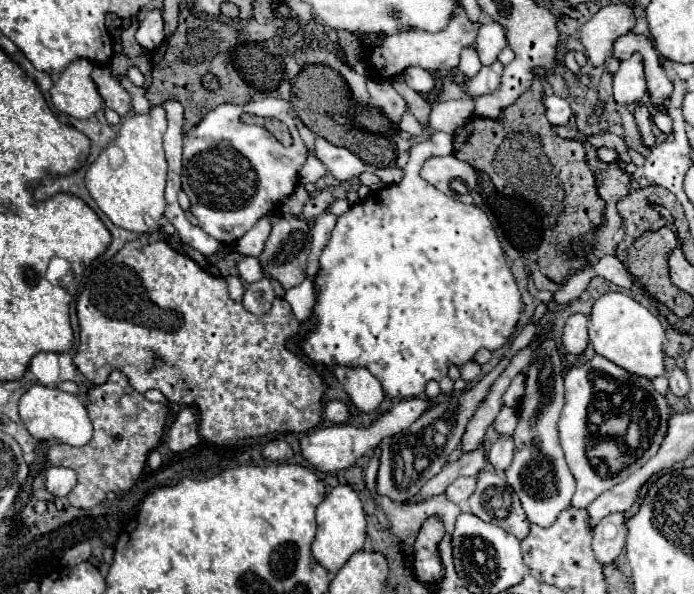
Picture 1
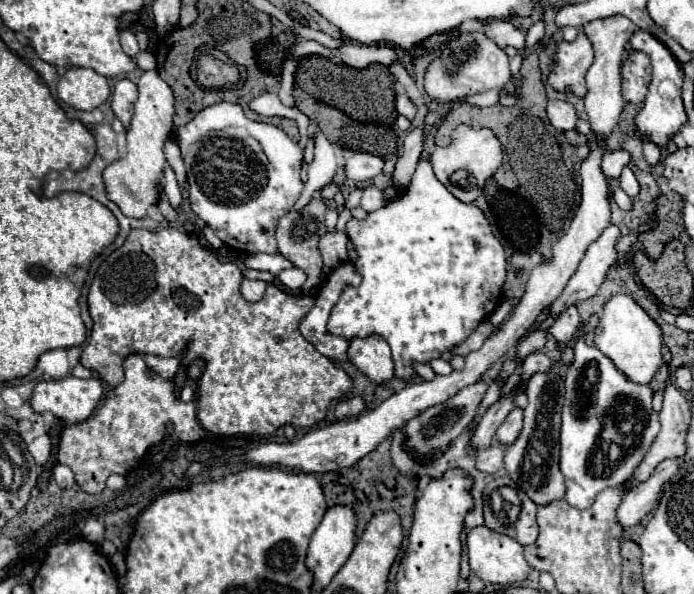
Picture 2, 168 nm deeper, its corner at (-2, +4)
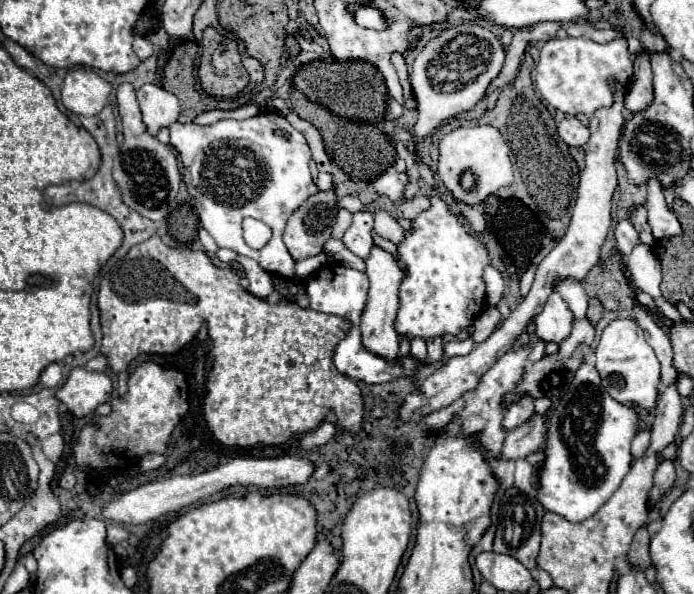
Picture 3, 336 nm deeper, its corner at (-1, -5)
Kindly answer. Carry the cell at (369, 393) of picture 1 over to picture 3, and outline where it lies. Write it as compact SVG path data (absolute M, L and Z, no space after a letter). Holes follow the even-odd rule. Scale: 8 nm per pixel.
M373 245L369 257L367 257L367 277L371 281L369 287L369 301L367 309L361 319L361 333L363 333L363 345L365 349L381 355L381 357L397 357L399 355L399 335L395 331L395 319L397 319L397 307L399 307L399 285L403 279L403 271L395 257L381 249L379 245Z

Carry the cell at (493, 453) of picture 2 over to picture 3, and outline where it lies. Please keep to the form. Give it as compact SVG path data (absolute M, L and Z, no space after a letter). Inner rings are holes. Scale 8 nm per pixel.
M535 413L521 427L515 427L513 431L507 433L507 439L503 443L503 457L517 459L535 453L541 449L543 441L545 441L545 415Z

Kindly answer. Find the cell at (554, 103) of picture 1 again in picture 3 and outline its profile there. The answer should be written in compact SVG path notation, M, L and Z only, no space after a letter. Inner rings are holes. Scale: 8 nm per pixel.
M577 117L563 119L557 125L559 137L569 145L569 147L583 147L589 141L589 127L583 125Z

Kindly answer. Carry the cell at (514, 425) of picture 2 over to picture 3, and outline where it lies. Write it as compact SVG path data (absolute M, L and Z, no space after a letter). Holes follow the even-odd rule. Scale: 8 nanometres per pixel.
M521 395L517 403L509 405L507 415L505 415L505 429L507 429L507 431L515 429L517 425L525 423L527 419L531 419L531 417L535 415L533 401L535 401L535 399L533 399L533 397L529 397L529 395Z

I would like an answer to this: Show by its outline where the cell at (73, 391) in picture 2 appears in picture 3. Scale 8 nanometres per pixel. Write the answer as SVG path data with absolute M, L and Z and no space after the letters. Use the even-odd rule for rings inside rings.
M75 367L71 369L67 383L57 391L57 399L65 403L75 417L83 417L93 413L97 405L107 403L111 391L113 383L107 373Z

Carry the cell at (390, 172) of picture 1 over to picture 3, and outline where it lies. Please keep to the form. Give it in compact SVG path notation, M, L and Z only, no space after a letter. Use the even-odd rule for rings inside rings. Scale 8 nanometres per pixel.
M461 23L443 29L437 37L433 37L415 57L409 75L419 111L419 119L415 123L417 141L441 127L443 121L473 109L481 101L491 79L499 75L503 59L505 51L501 41L477 23Z

